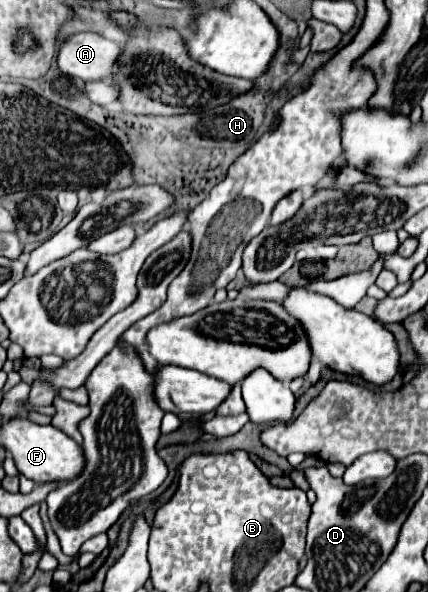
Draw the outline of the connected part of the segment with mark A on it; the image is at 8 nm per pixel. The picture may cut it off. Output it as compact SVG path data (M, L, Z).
M94 32L70 36L58 50L58 68L86 82L98 82L116 74L122 48Z

